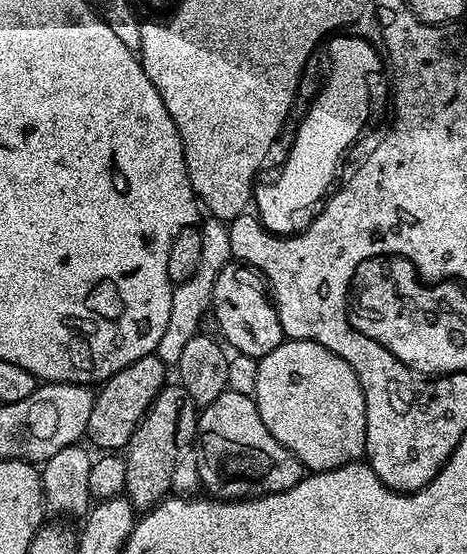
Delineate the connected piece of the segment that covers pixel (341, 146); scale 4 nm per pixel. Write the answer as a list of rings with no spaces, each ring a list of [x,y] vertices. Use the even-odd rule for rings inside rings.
[[[347,34],[328,39],[329,72],[325,84],[304,116],[276,182],[254,185],[254,211],[263,227],[275,235],[292,235],[311,223],[312,215],[302,213],[313,205],[316,207],[326,197],[345,150],[356,140],[369,118],[369,78],[380,72],[383,60],[380,51],[378,54],[365,39],[343,35]]]

